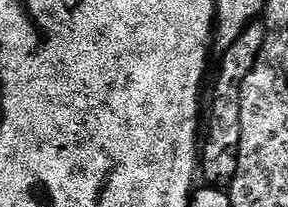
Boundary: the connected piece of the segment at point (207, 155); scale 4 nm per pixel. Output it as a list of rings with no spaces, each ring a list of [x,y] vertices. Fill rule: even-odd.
[[[256,20],[250,22],[245,30],[241,32],[233,44],[229,44],[227,50],[222,51],[219,62],[219,75],[215,78],[215,87],[210,87],[209,98],[211,94],[211,103],[205,106],[205,121],[201,126],[201,157],[197,162],[197,170],[204,178],[203,182],[208,187],[217,190],[226,191],[233,184],[233,176],[237,176],[237,160],[235,155],[239,152],[239,141],[241,140],[241,88],[245,76],[249,76],[249,72],[253,72],[253,64],[257,64],[257,56],[263,47],[263,40],[267,35],[266,27],[262,21]]]

